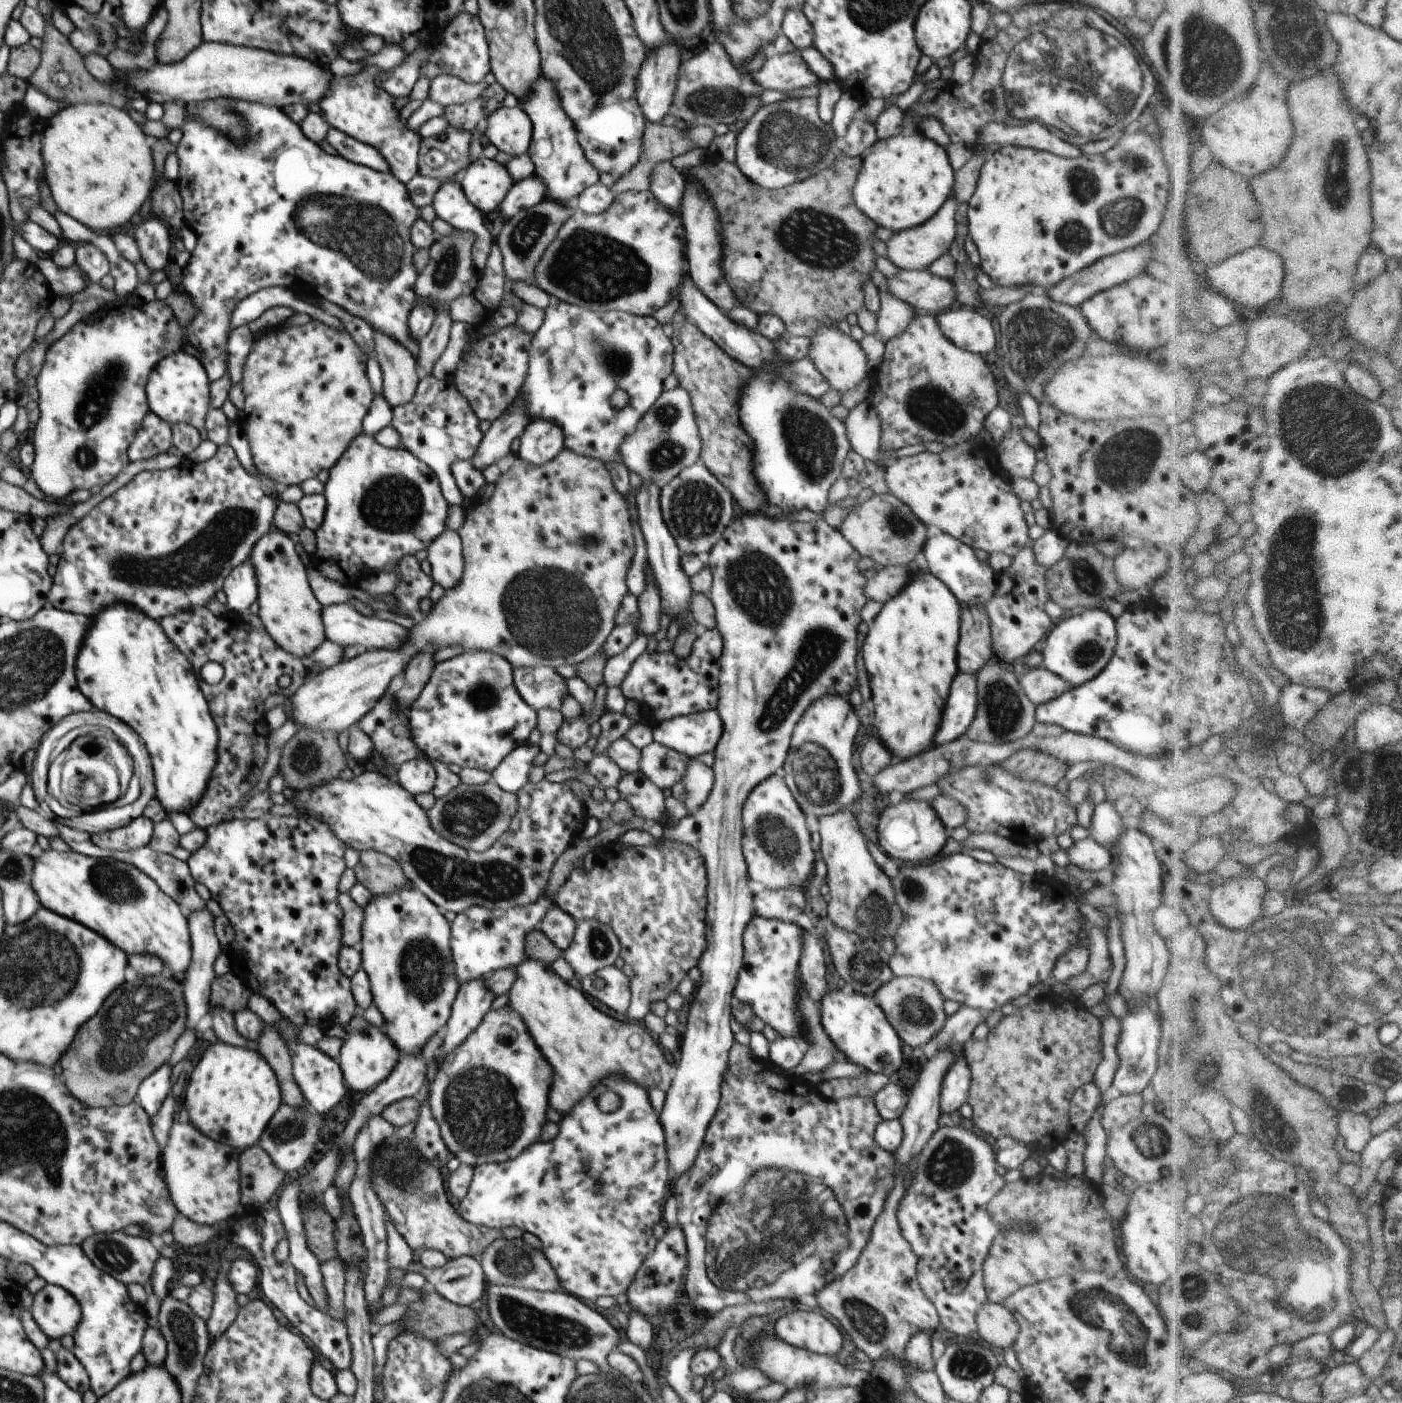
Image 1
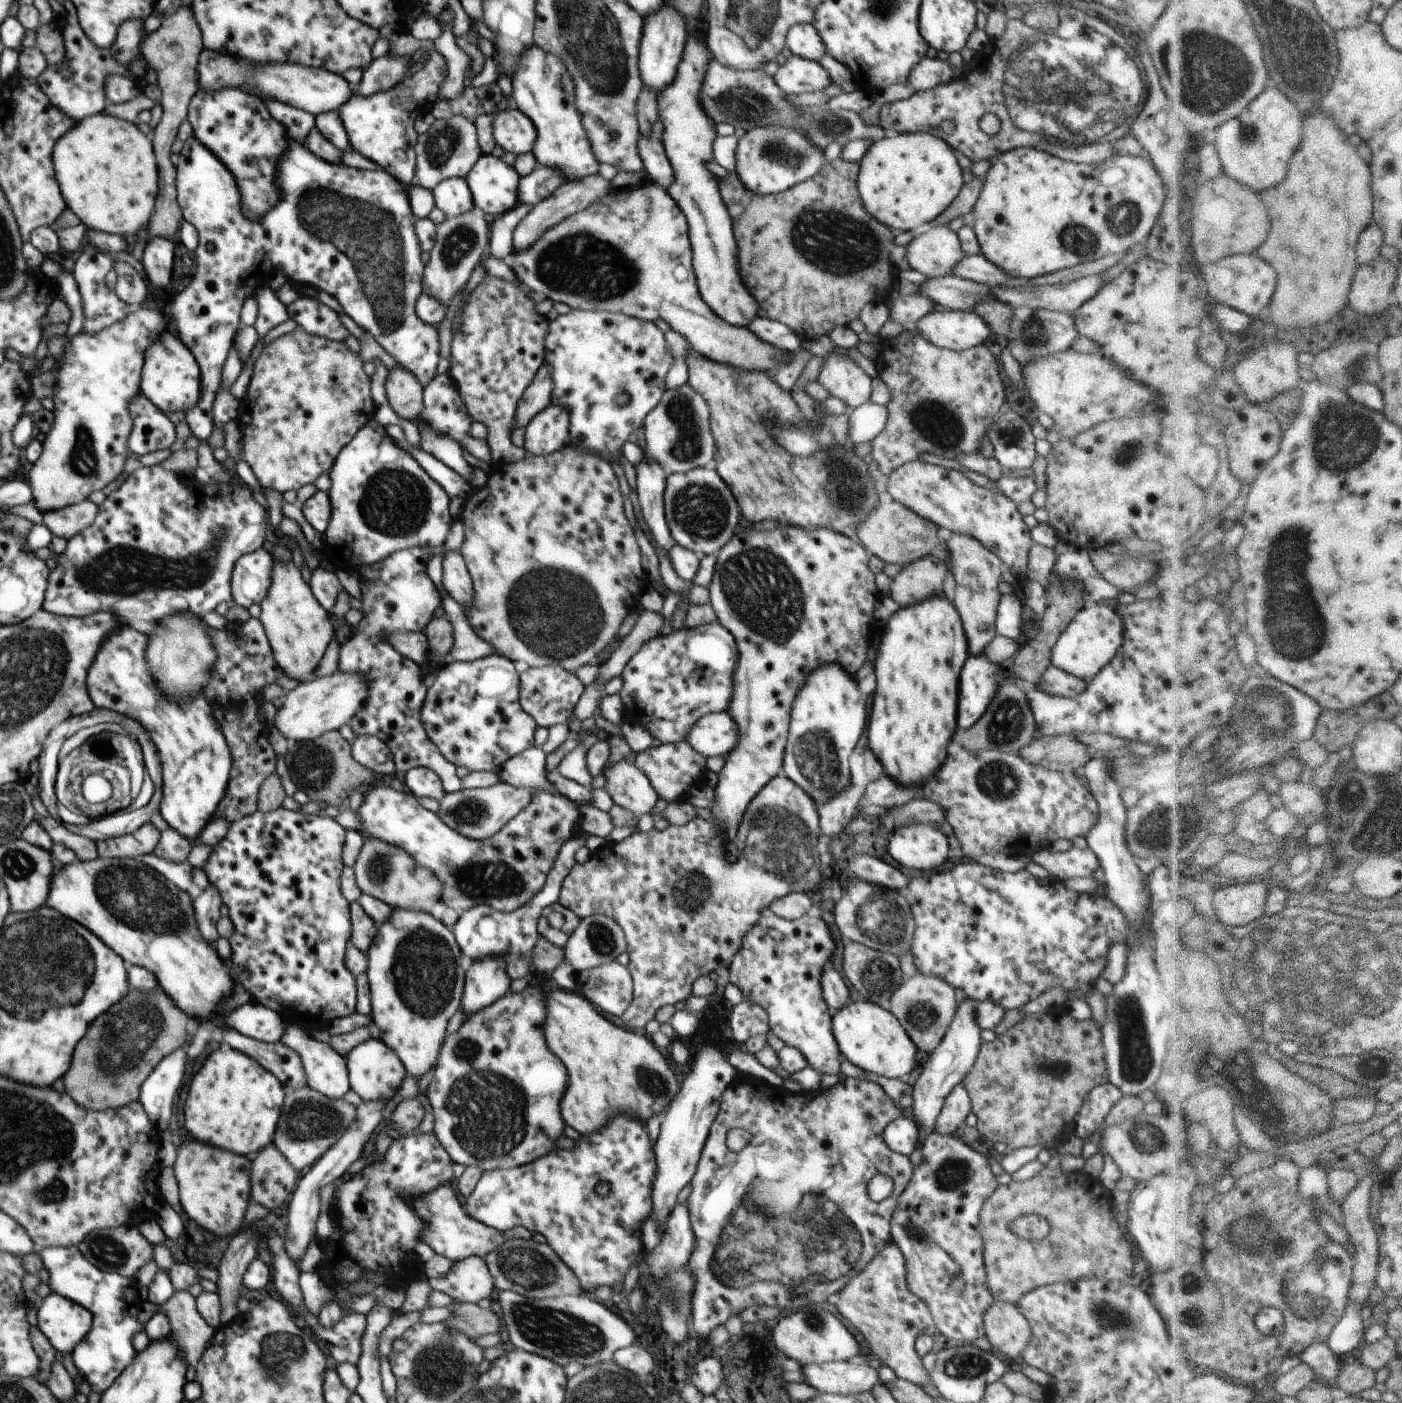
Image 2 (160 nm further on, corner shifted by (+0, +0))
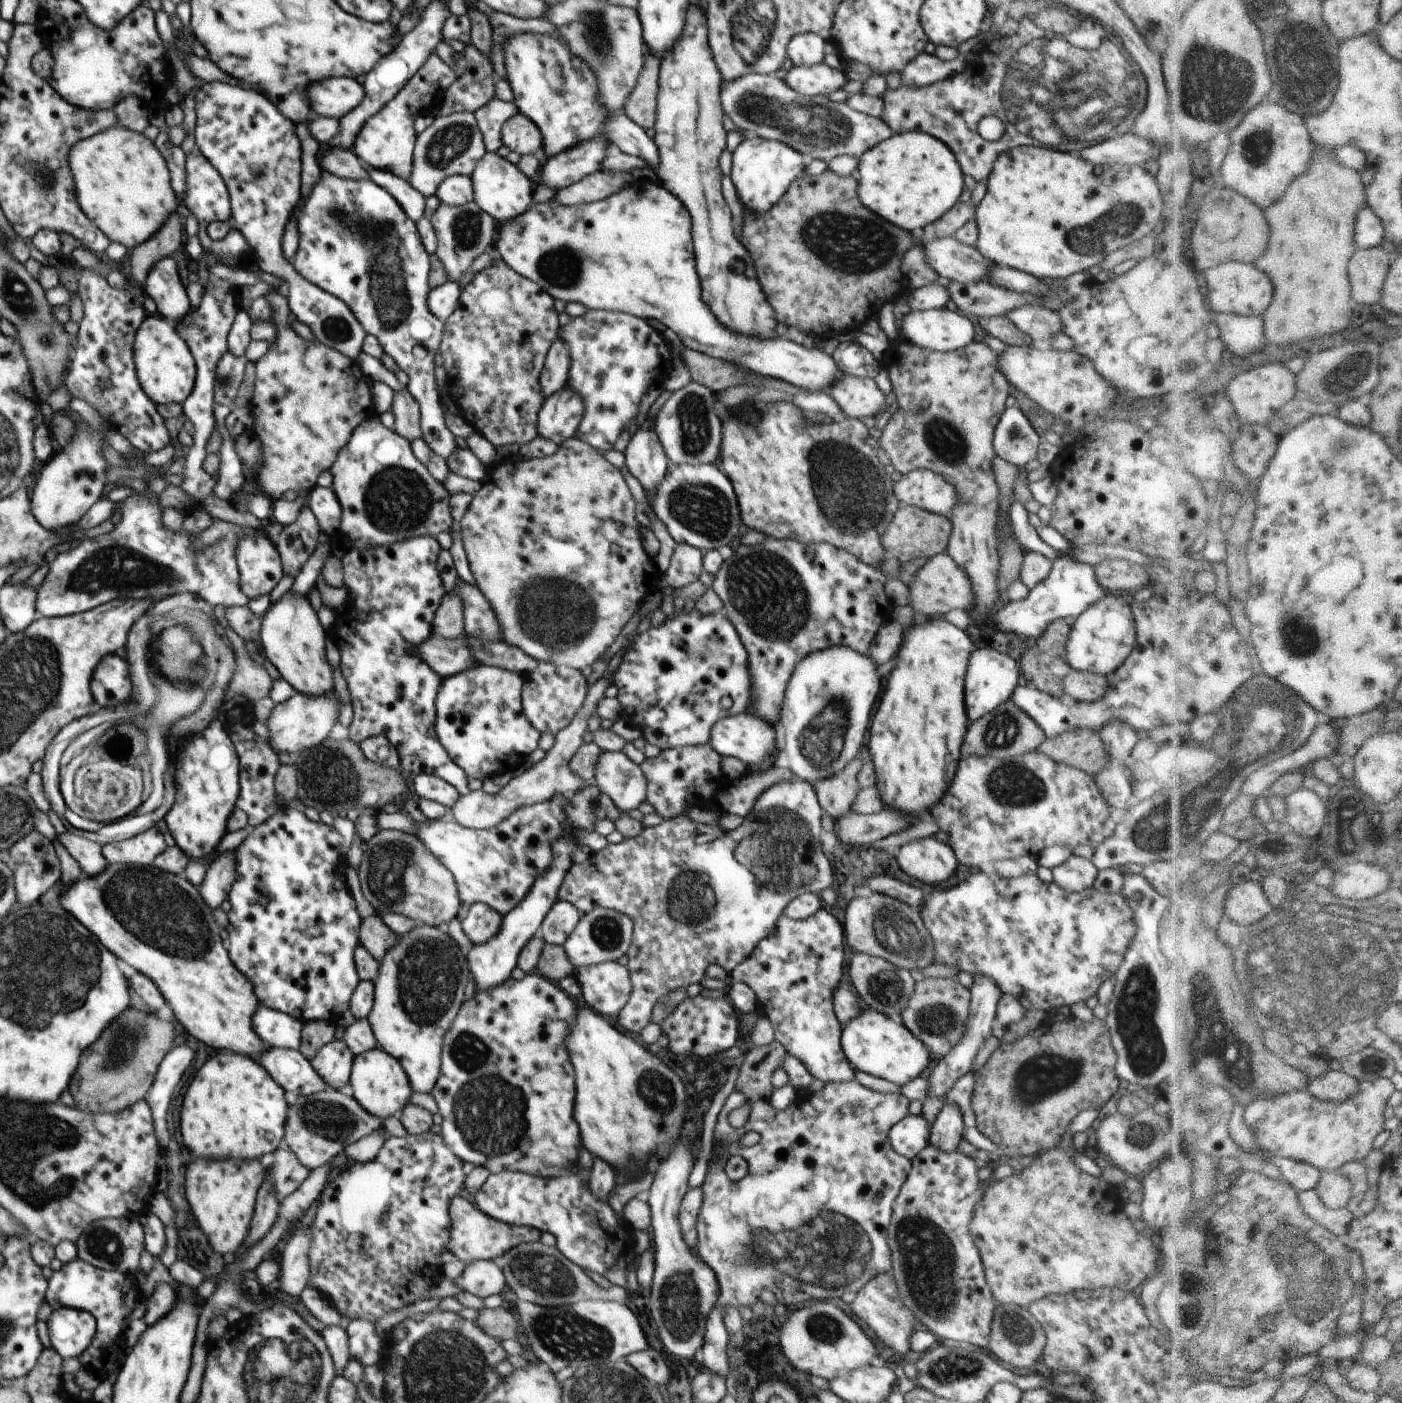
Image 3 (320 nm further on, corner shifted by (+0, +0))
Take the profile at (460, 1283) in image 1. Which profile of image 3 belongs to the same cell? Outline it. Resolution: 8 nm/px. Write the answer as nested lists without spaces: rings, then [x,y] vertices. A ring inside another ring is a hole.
[[[484,1259],[467,1263],[454,1280],[463,1291],[483,1299],[492,1294],[500,1294],[507,1288],[501,1268],[494,1261]]]

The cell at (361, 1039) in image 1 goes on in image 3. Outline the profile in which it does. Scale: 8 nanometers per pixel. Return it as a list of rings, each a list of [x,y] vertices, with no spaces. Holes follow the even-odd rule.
[[[380,1047],[354,1057],[349,1083],[353,1090],[352,1097],[356,1102],[366,1112],[384,1120],[390,1116],[398,1117],[403,1108],[410,1104],[409,1100],[413,1093],[407,1074],[398,1059]]]

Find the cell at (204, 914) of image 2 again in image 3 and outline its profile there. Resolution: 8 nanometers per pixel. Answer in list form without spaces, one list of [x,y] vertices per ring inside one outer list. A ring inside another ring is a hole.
[[[234,851],[220,853],[208,863],[207,871],[199,888],[203,901],[213,910],[228,899],[234,884],[237,858]]]

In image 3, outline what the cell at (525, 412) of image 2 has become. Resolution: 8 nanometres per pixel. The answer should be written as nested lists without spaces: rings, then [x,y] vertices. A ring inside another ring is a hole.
[[[559,334],[548,349],[545,365],[539,378],[545,398],[567,386],[570,363],[570,351]]]

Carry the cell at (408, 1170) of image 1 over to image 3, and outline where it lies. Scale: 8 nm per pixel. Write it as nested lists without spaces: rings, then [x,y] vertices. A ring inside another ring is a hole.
[[[459,1195],[454,1197],[450,1201],[449,1215],[451,1216],[451,1239],[447,1243],[446,1250],[464,1263],[480,1259],[492,1261],[519,1244],[539,1241],[542,1233],[537,1228],[520,1228],[520,1226],[514,1228],[514,1225],[484,1214],[476,1206],[475,1197],[472,1202]]]

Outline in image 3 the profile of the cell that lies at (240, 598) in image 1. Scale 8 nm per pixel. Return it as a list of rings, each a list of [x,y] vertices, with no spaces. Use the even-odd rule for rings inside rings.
[[[265,534],[238,538],[235,559],[242,592],[249,599],[270,594],[282,578],[281,556]]]

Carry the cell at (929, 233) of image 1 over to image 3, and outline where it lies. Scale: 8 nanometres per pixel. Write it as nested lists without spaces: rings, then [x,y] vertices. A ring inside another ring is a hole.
[[[954,236],[933,240],[925,246],[925,253],[929,265],[939,274],[949,278],[951,281],[961,283],[977,283],[978,281],[988,281],[991,273],[991,266],[996,266],[990,262],[976,248],[960,242]]]

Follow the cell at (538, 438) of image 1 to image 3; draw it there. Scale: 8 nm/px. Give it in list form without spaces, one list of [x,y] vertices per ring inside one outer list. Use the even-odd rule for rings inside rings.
[[[568,386],[546,397],[537,416],[537,431],[540,438],[547,438],[560,446],[566,439],[576,436],[584,409],[582,397]]]

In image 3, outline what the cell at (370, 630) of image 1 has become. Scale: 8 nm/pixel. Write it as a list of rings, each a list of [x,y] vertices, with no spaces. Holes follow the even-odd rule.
[[[432,635],[417,646],[415,654],[442,679],[467,671],[478,664],[464,636],[450,640]]]

